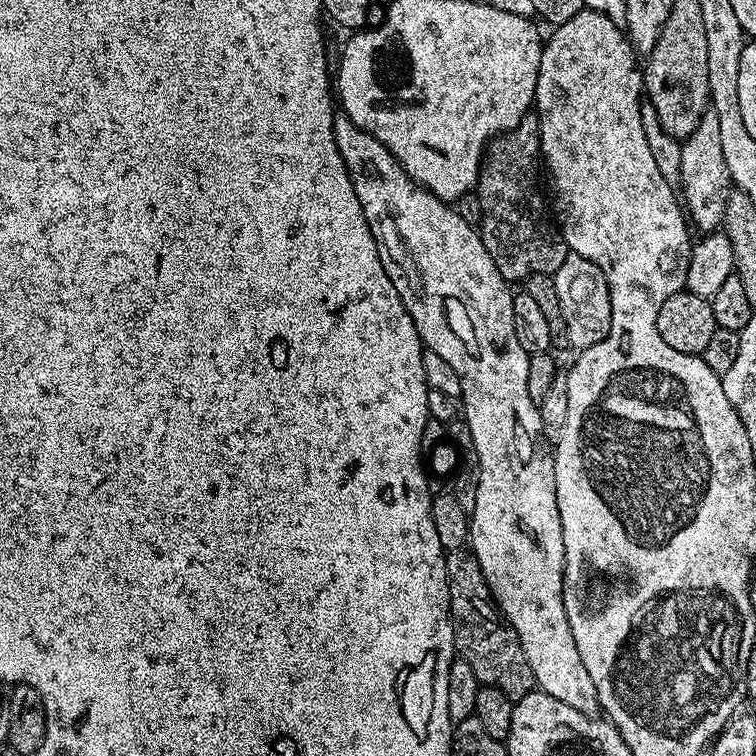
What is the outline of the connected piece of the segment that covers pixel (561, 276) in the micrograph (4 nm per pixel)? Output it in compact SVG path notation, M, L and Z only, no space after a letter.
M569 252L566 262L558 266L552 277L554 290L558 290L558 306L562 306L562 318L566 321L568 348L583 350L602 342L610 330L610 290L602 270L594 262L582 258L576 252Z

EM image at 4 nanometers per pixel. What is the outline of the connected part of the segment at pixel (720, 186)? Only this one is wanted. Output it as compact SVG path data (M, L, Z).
M708 110L698 122L694 134L680 145L679 187L684 187L682 200L686 205L691 223L701 228L701 233L717 231L724 223L726 202L734 191L732 176L726 166L726 157L722 154L722 138L718 135L718 118Z

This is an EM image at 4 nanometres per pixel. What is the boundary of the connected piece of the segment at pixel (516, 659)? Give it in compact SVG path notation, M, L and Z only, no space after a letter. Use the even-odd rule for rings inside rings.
M467 547L447 553L446 574L448 575L448 611L452 613L452 629L456 639L456 651L459 659L470 662L474 674L486 688L497 688L502 694L519 698L536 688L534 670L530 670L530 662L526 662L526 650L522 650L522 642L518 634L507 620L503 619L488 589L486 578L482 574L482 566L478 566L476 556Z

